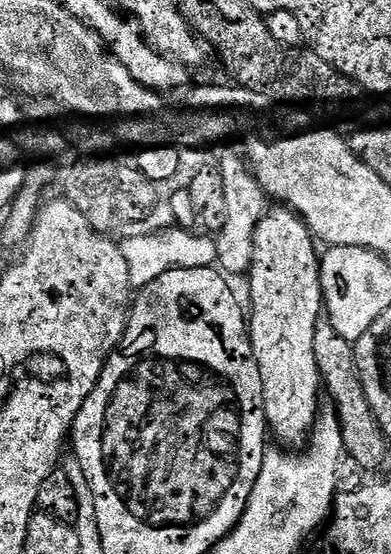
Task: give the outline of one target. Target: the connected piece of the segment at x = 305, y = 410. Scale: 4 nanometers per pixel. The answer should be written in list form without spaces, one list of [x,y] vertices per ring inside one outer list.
[[[272,208],[259,220],[253,239],[253,255],[251,257],[250,271],[252,271],[252,309],[250,305],[250,329],[254,334],[254,345],[260,354],[258,364],[262,375],[264,376],[264,395],[266,402],[264,411],[268,418],[269,426],[277,433],[282,440],[288,445],[300,445],[312,437],[314,430],[317,428],[316,416],[320,413],[320,391],[322,395],[322,374],[320,372],[319,359],[316,358],[315,349],[315,329],[319,321],[319,313],[325,308],[324,304],[324,288],[320,285],[320,263],[322,260],[321,254],[316,254],[316,245],[312,242],[314,238],[313,230],[308,222],[299,212],[291,213],[288,209]]]

